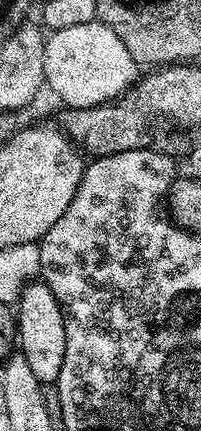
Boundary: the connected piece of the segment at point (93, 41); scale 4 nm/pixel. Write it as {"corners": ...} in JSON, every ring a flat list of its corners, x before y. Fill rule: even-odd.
{"corners":[[94,20,75,24,75,28,54,30,46,37,43,72,45,86,53,89,66,107,91,108,120,98,137,81,139,66,131,52,123,48,123,40,104,22]]}

